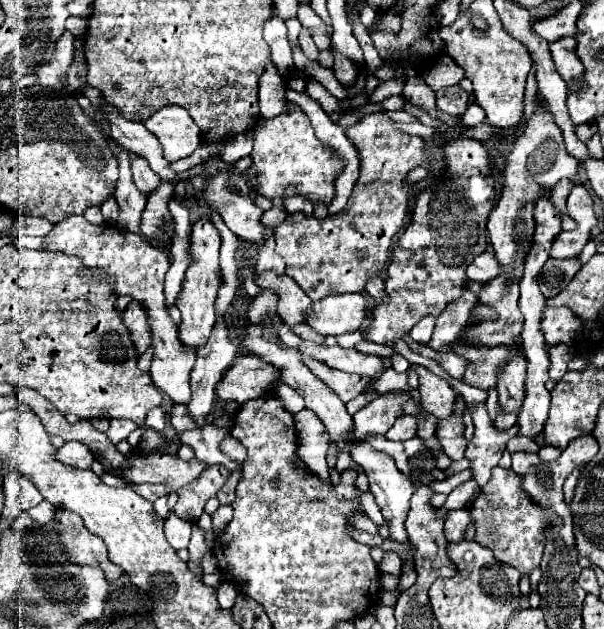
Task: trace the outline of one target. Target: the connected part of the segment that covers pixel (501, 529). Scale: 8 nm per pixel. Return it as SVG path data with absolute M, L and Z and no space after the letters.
M496 466L490 482L480 488L478 498L472 504L472 516L476 524L476 542L490 548L496 560L514 566L520 574L530 574L540 566L540 558L546 544L546 530L560 524L560 518L550 510L534 504L524 490L520 490L520 476L514 470Z

